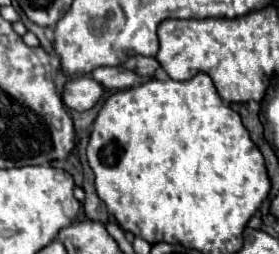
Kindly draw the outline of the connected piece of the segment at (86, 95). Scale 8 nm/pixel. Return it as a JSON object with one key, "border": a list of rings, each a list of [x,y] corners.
{"border":[[[91,76],[73,78],[65,84],[63,102],[71,110],[79,110],[79,112],[91,110],[99,102],[103,92],[105,92],[105,88],[97,80],[93,80]]]}

